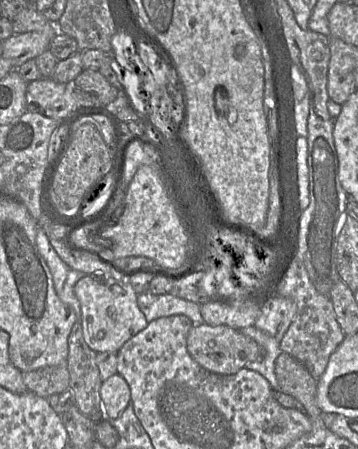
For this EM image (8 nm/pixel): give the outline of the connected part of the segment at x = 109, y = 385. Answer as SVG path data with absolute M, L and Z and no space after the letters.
M115 374L102 382L100 397L106 419L118 418L131 403L130 388L125 379Z

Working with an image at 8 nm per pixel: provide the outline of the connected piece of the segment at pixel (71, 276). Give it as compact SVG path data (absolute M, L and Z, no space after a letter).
M43 222L38 223L36 244L52 274L58 297L74 310L76 320L82 319L81 307L74 293L74 286L79 279L87 274L72 269L59 257L45 233Z

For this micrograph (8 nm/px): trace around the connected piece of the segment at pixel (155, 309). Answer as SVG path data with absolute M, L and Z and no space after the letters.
M147 290L137 296L137 304L148 323L160 317L178 314L187 316L193 325L205 323L199 304L182 299L174 293L155 295Z

